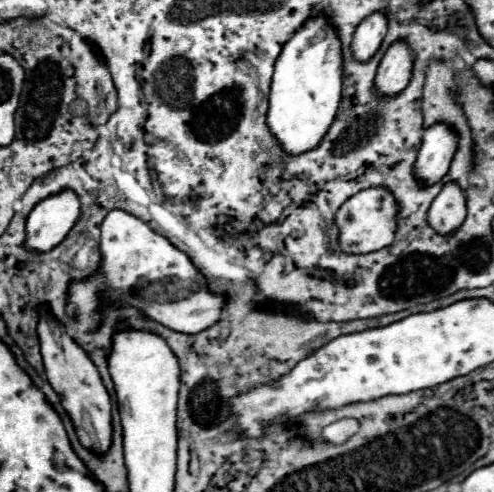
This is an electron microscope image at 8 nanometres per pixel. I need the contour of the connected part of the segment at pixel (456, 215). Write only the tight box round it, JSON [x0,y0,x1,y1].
[429,182,467,234]

